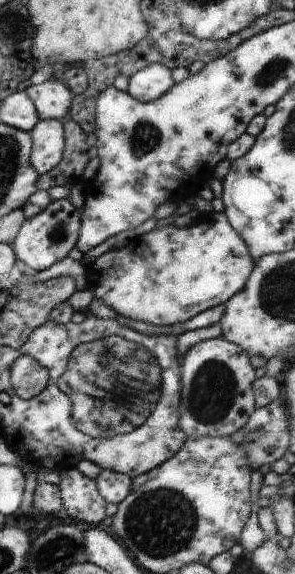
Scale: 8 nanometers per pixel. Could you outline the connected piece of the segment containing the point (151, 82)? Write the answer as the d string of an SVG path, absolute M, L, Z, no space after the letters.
M147 65L141 71L133 73L127 81L127 91L133 99L141 103L151 103L165 95L173 87L167 67L163 65Z

